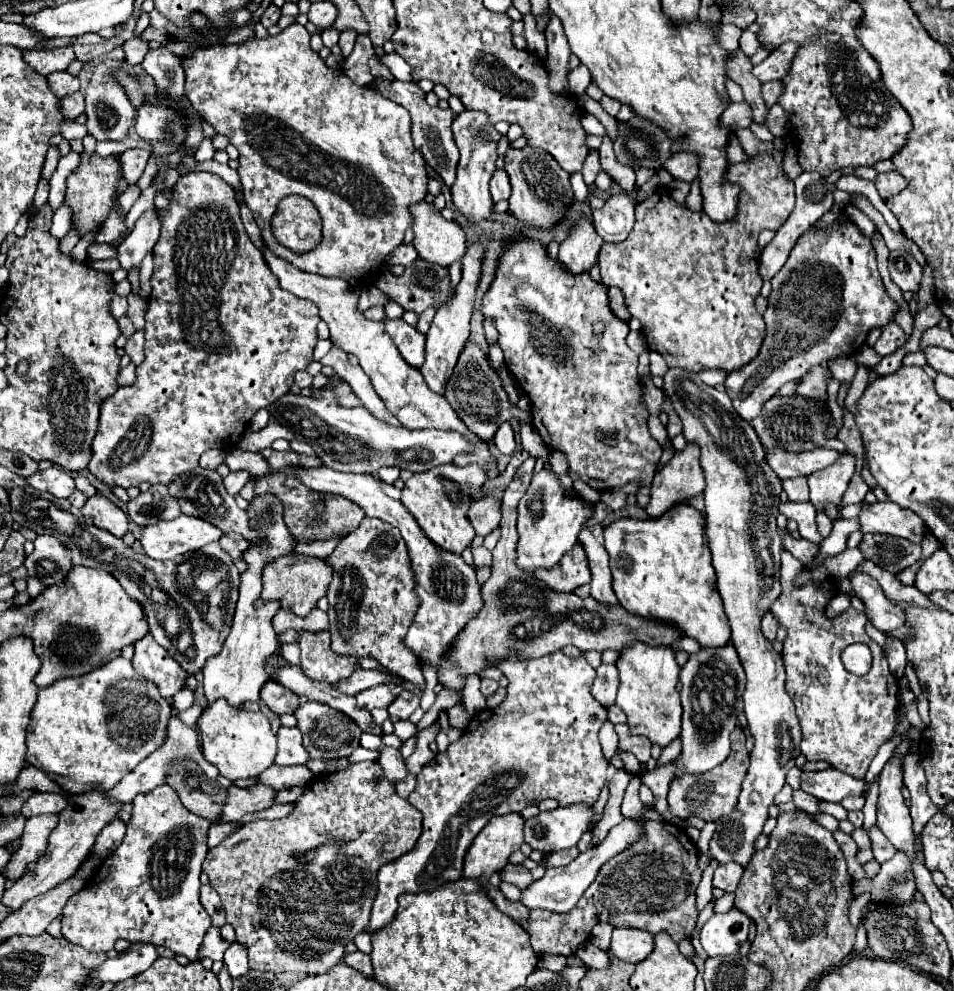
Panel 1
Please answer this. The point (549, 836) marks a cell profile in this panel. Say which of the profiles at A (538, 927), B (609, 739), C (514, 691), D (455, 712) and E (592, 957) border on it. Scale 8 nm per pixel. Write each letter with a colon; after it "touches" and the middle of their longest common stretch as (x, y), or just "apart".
A: apart
B: apart
C: touches (574, 803)
D: apart
E: apart

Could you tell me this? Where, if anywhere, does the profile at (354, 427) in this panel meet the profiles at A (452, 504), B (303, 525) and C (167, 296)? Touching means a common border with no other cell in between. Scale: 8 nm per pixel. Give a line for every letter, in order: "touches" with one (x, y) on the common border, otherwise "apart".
A: touches (432, 467)
B: touches (319, 458)
C: touches (278, 399)

